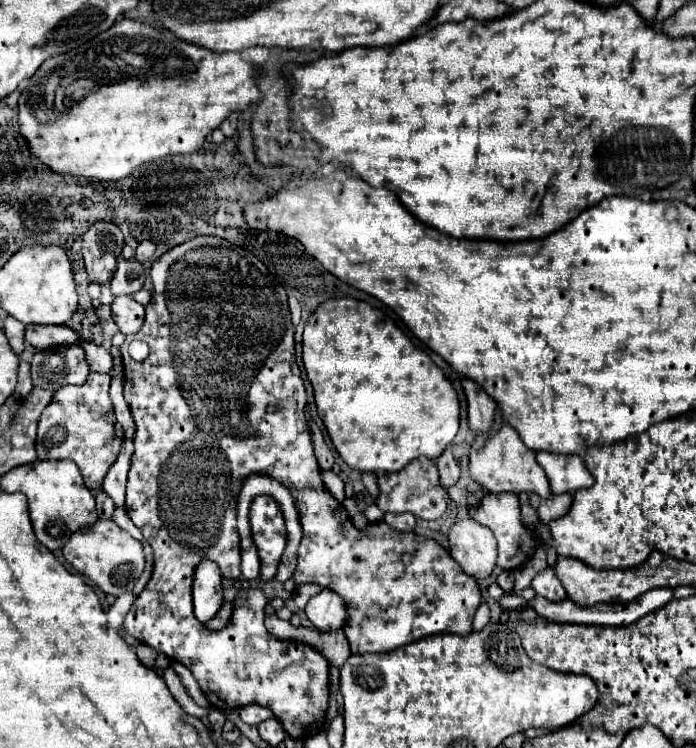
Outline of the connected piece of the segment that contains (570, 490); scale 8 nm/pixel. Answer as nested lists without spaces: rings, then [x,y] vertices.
[[[536,454],[536,460],[546,470],[552,494],[574,494],[594,484],[584,460],[576,454]]]

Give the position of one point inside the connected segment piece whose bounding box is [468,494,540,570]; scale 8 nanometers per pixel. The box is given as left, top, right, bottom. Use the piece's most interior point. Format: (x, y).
(500, 512)

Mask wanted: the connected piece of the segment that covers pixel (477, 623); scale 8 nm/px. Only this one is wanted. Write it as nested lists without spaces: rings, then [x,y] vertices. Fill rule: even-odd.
[[[482,602],[474,615],[472,628],[473,631],[482,630],[490,621],[490,609],[486,602]]]

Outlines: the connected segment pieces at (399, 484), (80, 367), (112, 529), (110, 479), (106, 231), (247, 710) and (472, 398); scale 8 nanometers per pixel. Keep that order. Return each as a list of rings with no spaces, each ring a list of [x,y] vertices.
[[[416,458],[410,462],[404,470],[392,472],[392,474],[380,474],[378,476],[378,488],[380,494],[376,498],[376,504],[382,512],[412,512],[418,518],[424,520],[436,520],[446,512],[448,506],[448,492],[444,486],[440,486],[438,468],[430,458]]]
[[[54,346],[36,352],[32,358],[32,382],[38,388],[58,390],[66,384],[82,384],[88,374],[82,346]]]
[[[98,520],[92,526],[76,530],[62,548],[62,554],[78,574],[90,578],[104,594],[114,596],[132,592],[136,580],[144,570],[142,544],[134,540],[126,530],[118,528],[112,520]]]
[[[124,440],[122,450],[118,454],[118,460],[110,468],[110,472],[104,478],[102,490],[114,500],[116,506],[124,506],[126,500],[126,480],[128,480],[128,470],[130,470],[130,458],[132,458],[134,446],[130,440]]]
[[[98,220],[82,234],[82,256],[92,282],[102,284],[112,278],[122,248],[124,236],[114,222]]]
[[[248,704],[248,706],[242,706],[242,708],[240,708],[240,718],[242,718],[242,722],[246,722],[246,724],[258,726],[260,722],[264,722],[264,720],[268,720],[268,718],[274,718],[274,716],[272,716],[270,710],[266,710],[264,706]]]
[[[462,378],[462,388],[468,400],[468,422],[474,434],[488,432],[492,422],[494,422],[494,412],[496,412],[496,402],[478,386],[478,382],[470,378]]]

